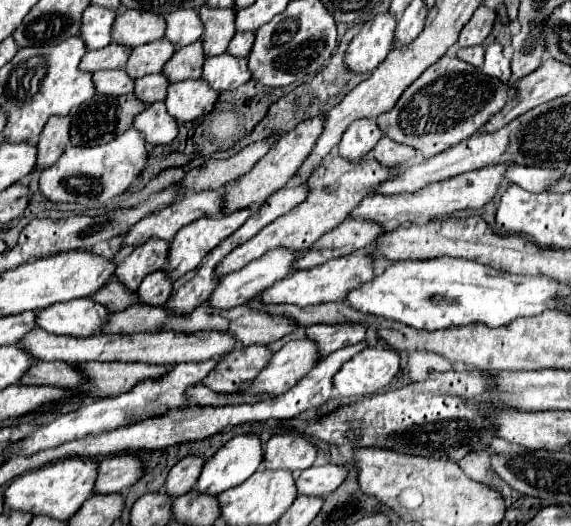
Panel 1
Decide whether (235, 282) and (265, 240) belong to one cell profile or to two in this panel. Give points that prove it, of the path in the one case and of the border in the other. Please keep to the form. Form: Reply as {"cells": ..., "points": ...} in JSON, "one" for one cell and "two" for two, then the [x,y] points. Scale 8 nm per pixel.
{"cells":"two","points":[[219,280],[222,280],[226,275],[234,271],[239,271],[248,263],[263,257],[267,252],[273,251],[275,248],[291,250]]}

